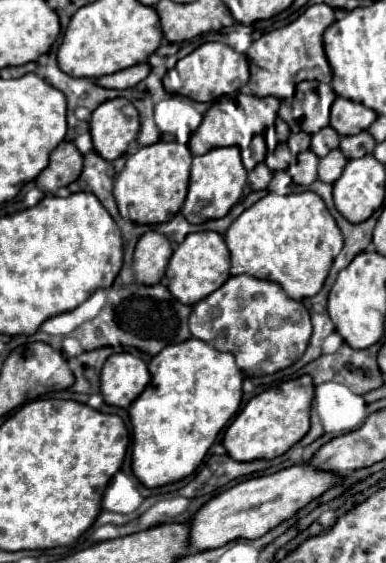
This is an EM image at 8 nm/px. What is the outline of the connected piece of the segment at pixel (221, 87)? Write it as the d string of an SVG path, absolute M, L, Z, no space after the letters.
M203 43L193 53L177 61L175 67L163 78L163 86L171 94L189 97L193 101L212 103L221 95L231 95L241 89L241 83L237 81L237 61L239 53L235 53L229 45Z

